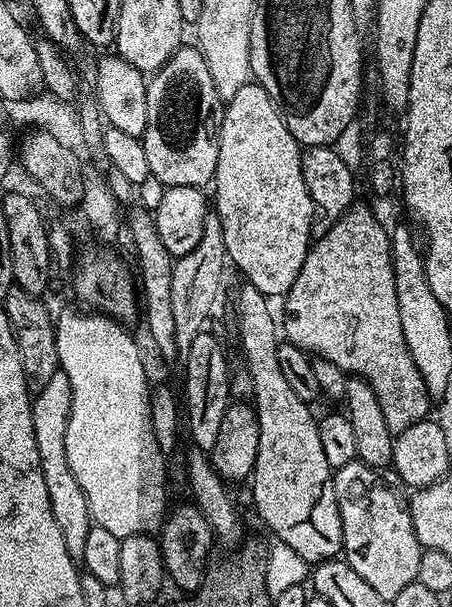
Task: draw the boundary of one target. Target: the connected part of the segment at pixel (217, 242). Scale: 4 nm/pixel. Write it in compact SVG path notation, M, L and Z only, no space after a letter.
M208 212L205 219L205 231L201 231L201 239L197 247L189 251L189 255L178 258L172 267L172 287L170 303L173 306L174 334L176 336L177 357L185 363L189 359L189 347L193 347L193 339L204 332L207 316L215 309L215 300L219 297L219 288L223 285L223 265L225 266L225 235L221 232L221 219Z

